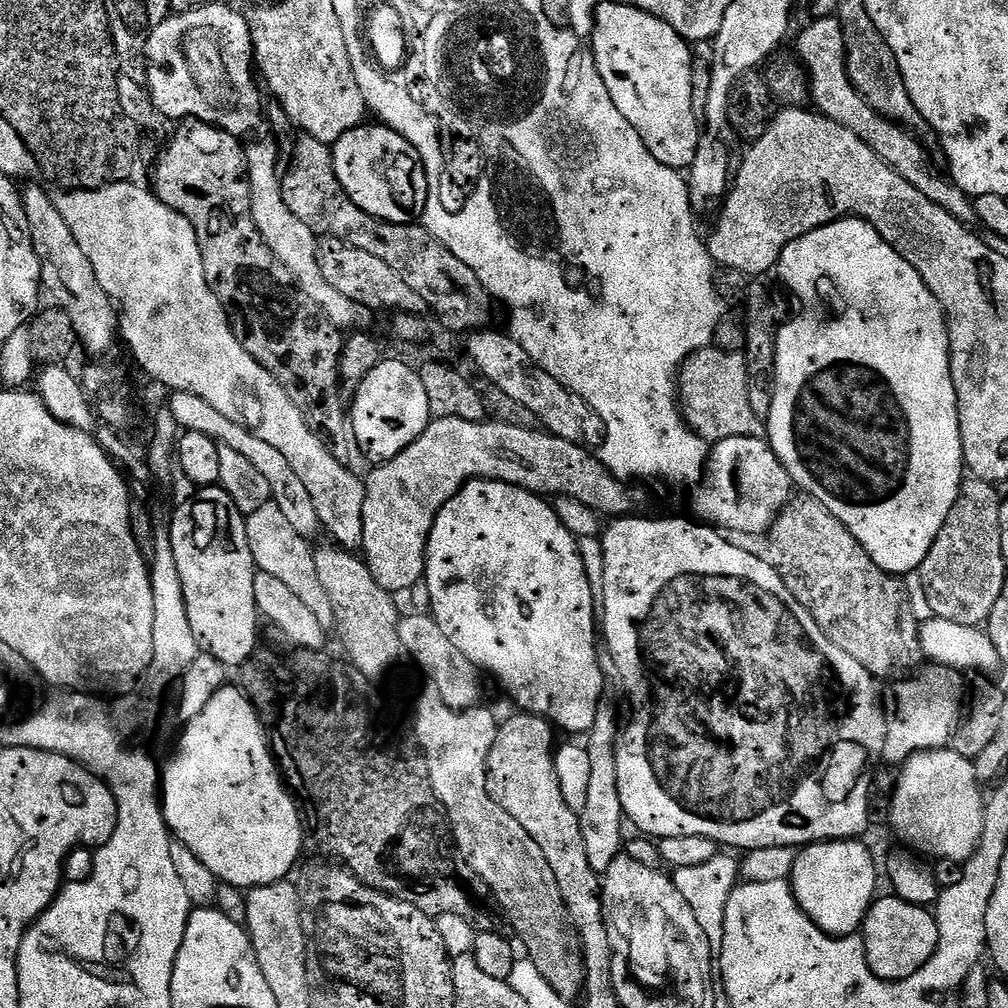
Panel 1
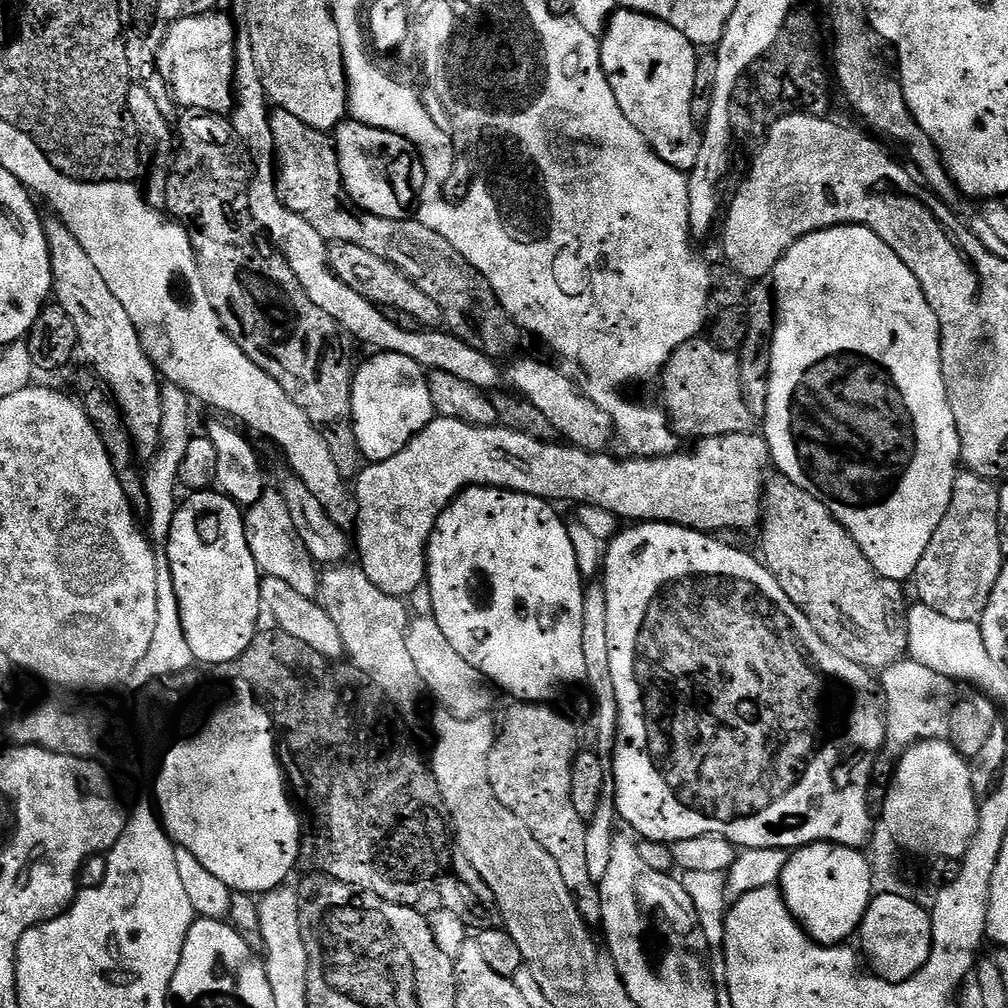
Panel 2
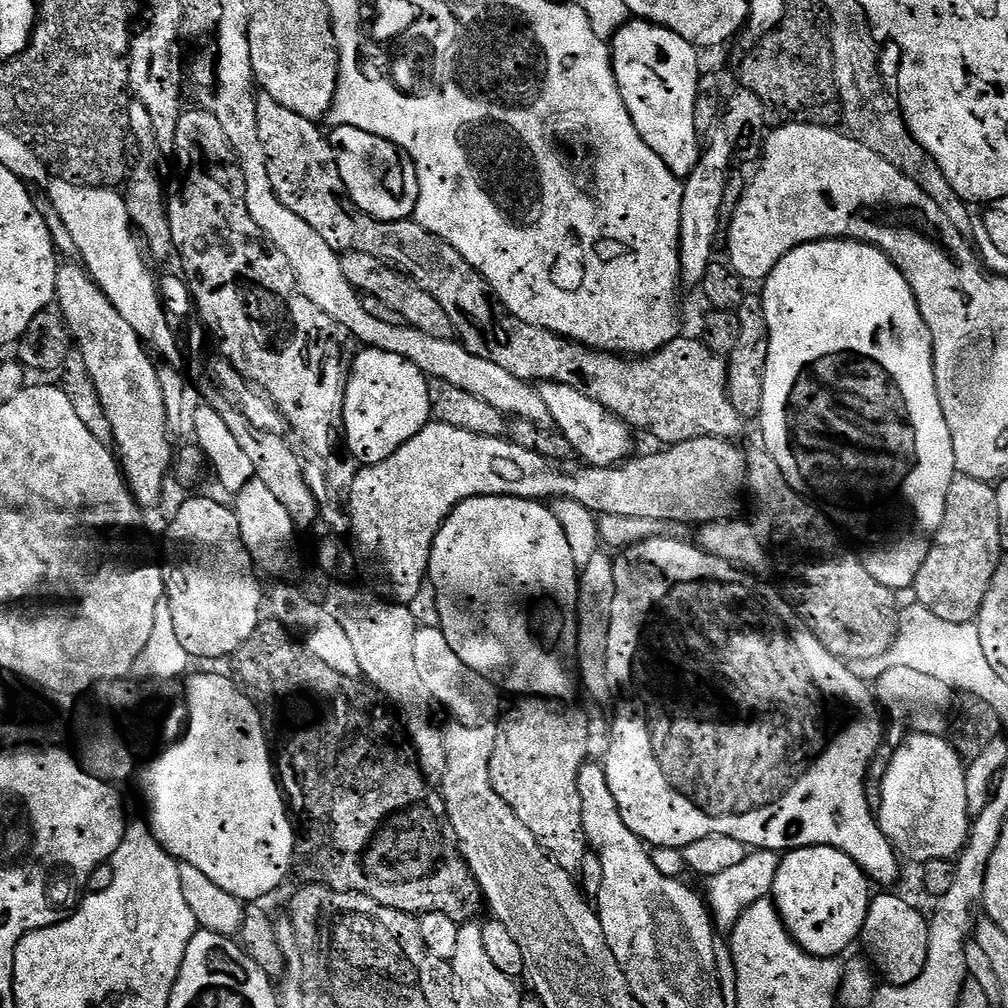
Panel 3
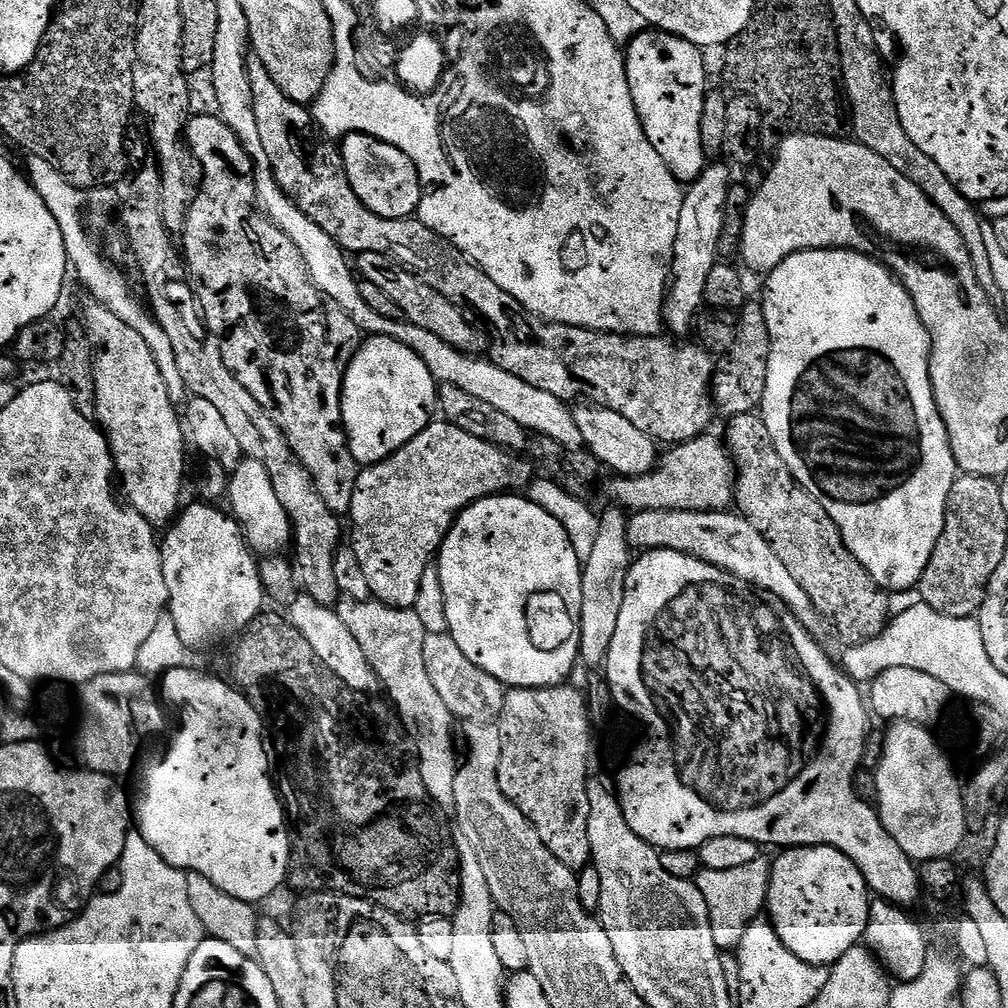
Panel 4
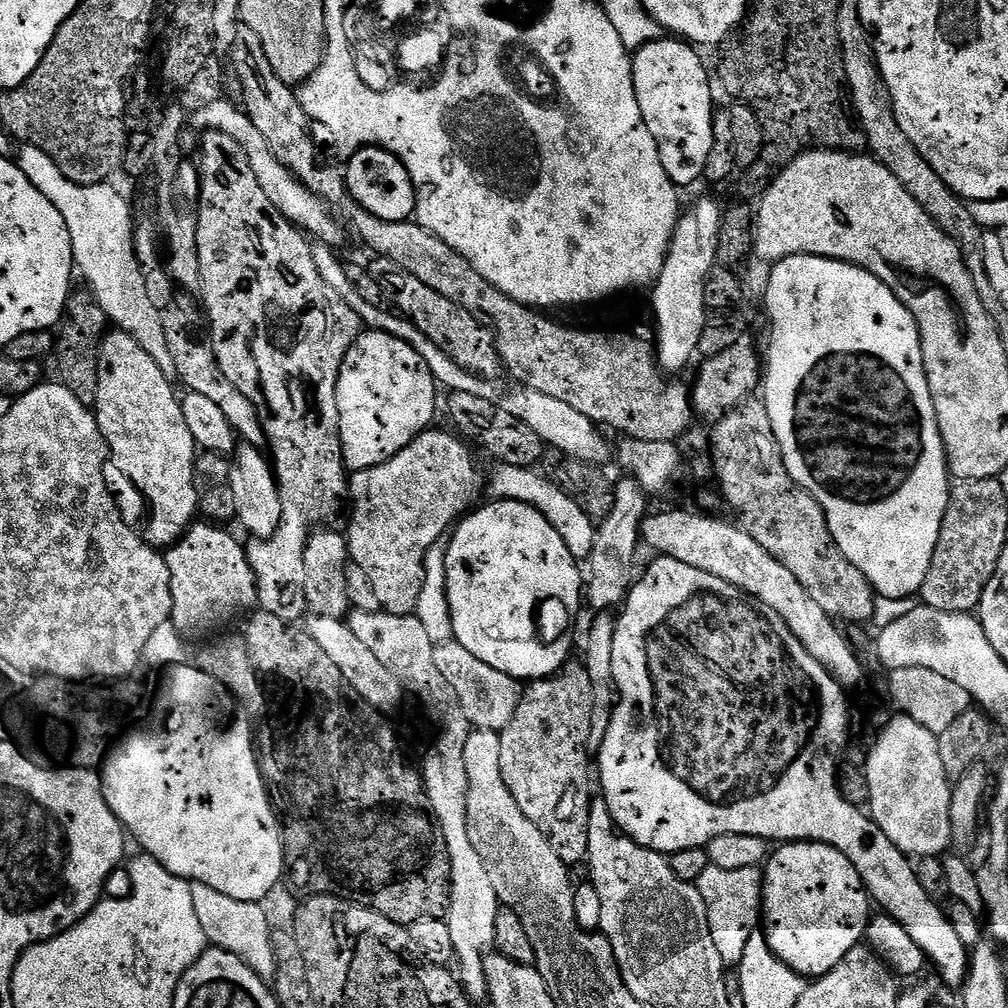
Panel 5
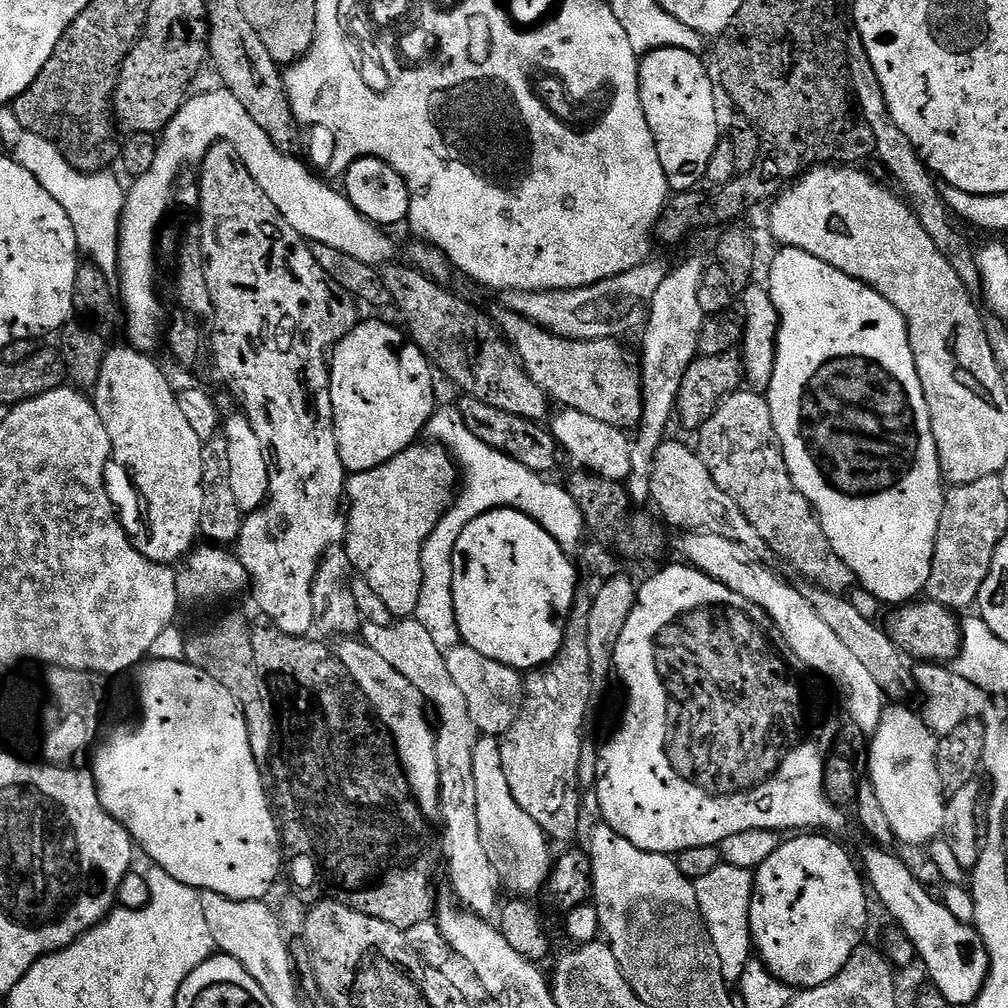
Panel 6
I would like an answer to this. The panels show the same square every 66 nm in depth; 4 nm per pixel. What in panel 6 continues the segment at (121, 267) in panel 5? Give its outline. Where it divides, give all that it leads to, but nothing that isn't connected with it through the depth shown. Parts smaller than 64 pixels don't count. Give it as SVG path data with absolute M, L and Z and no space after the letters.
M24 132L14 149L14 159L62 206L66 218L74 226L76 246L81 253L89 256L91 263L104 273L105 277L117 275L120 263L120 219L124 213L125 185L120 185L119 175L111 176L111 171L80 172L68 164L66 157L46 138L33 132Z

